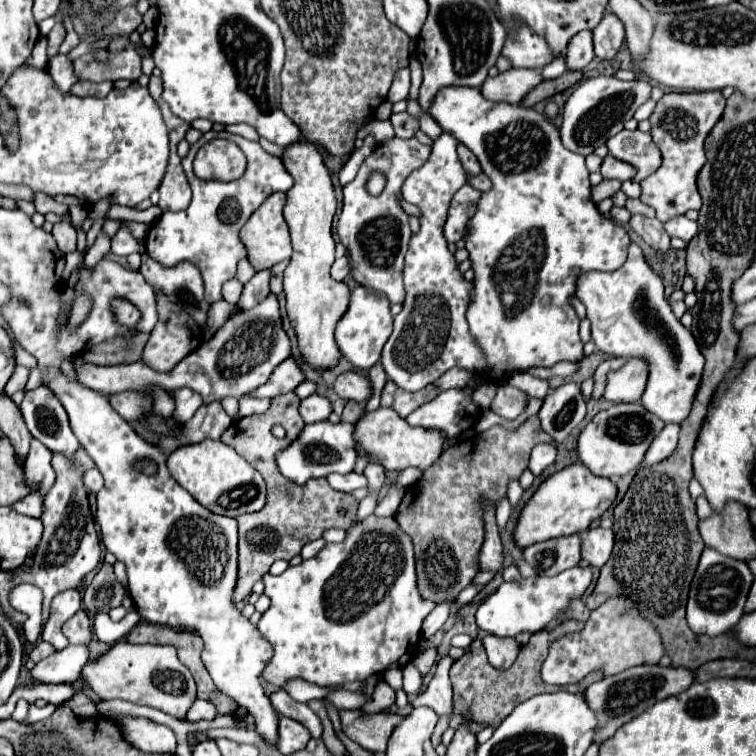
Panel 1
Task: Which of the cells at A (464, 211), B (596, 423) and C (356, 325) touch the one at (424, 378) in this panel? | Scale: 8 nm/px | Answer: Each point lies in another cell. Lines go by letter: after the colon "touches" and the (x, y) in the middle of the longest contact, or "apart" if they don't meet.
A: touches (447, 214)
B: apart
C: touches (387, 339)

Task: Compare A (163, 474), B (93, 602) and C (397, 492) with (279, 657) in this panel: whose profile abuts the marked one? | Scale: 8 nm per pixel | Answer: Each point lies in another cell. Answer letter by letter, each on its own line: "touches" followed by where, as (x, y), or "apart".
A: touches (269, 646)
B: apart
C: touches (382, 516)

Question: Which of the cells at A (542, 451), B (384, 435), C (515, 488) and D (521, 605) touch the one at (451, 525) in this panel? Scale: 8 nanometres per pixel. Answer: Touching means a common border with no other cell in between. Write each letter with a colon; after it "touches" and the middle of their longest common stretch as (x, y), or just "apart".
A: touches (536, 445)
B: touches (434, 462)
C: touches (508, 482)
D: apart

